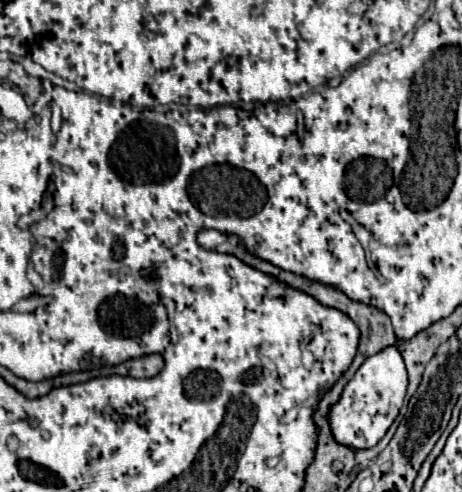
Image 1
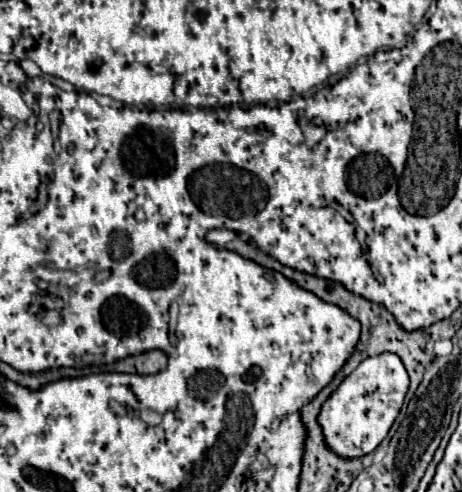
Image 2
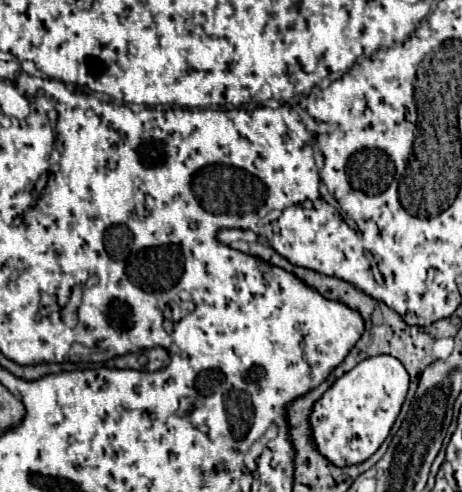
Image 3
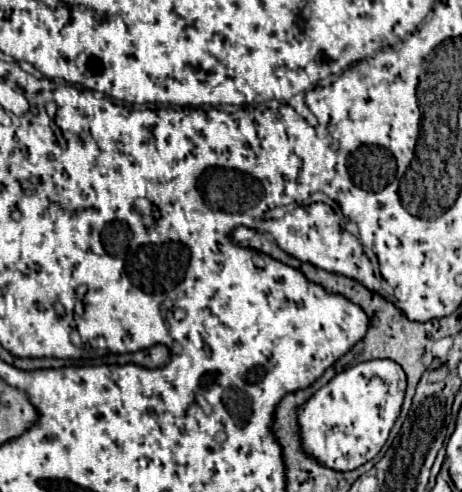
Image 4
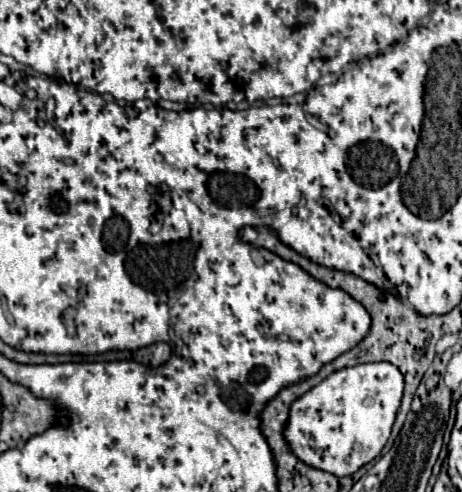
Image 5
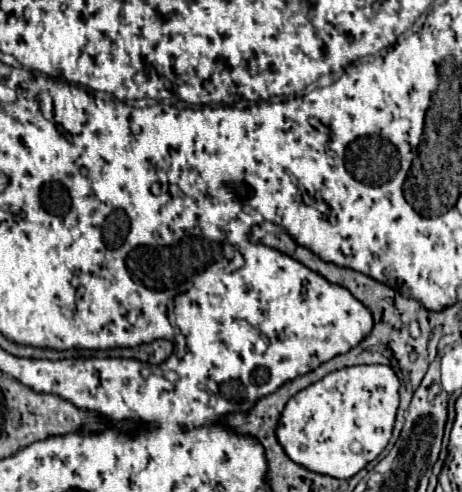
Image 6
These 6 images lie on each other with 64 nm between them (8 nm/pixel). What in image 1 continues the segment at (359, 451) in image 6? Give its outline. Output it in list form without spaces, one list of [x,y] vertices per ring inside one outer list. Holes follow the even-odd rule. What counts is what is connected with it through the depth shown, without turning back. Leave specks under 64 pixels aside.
[[[388,346],[376,356],[366,358],[366,362],[358,368],[354,378],[344,388],[340,402],[334,404],[330,410],[334,438],[350,448],[376,446],[384,438],[384,434],[388,432],[388,428],[392,426],[402,408],[406,386],[406,366],[396,346]]]

